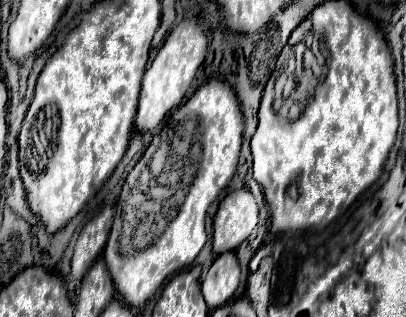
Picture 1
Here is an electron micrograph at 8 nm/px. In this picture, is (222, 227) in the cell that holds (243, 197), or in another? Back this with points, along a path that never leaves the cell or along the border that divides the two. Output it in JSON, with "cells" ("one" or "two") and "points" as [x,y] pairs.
{"cells":"one","points":[[225,228]]}

